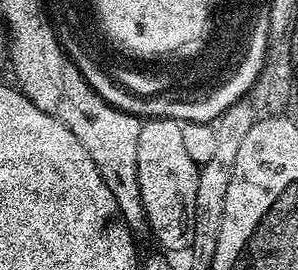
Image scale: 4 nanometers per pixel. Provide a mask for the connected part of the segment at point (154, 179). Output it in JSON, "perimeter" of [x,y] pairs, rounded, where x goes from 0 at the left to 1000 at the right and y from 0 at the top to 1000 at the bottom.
{"perimeter":[[[503,437],[463,489],[463,696],[477,711],[477,770],[490,785],[497,852],[523,878],[540,930],[628,930],[651,889],[651,737],[664,726],[671,619],[638,593],[611,533],[611,474],[581,437]]]}

